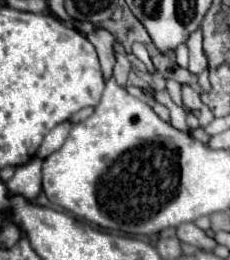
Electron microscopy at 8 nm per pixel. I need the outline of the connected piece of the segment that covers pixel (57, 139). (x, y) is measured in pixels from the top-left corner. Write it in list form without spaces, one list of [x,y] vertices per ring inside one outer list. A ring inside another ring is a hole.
[[[65,121],[65,123],[59,123],[53,131],[49,131],[49,133],[45,135],[45,139],[43,139],[43,143],[41,143],[41,147],[39,147],[39,151],[37,151],[37,157],[45,159],[45,157],[47,157],[47,155],[51,155],[53,151],[57,151],[57,149],[63,145],[63,141],[67,139],[69,129],[71,129],[71,123],[69,123],[69,121]]]

